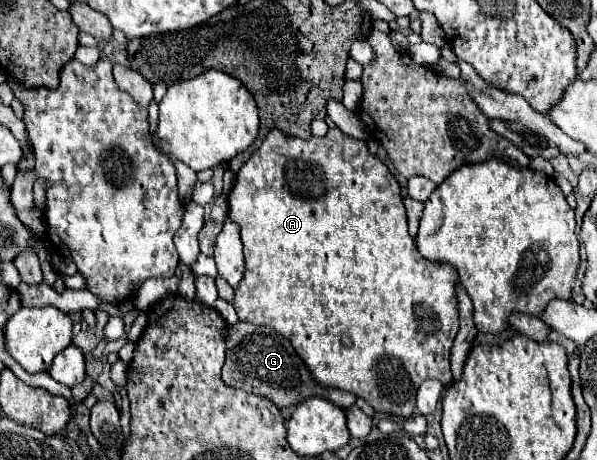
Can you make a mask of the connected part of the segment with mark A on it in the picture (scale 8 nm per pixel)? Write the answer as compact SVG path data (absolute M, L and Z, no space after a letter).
M330 128L324 138L312 136L310 140L302 138L286 138L280 130L270 130L262 146L250 156L250 160L236 174L236 182L228 194L228 216L240 226L240 236L244 242L244 258L246 272L236 290L234 308L242 322L272 326L282 336L286 336L300 358L306 362L314 380L324 386L348 390L360 398L364 398L376 412L390 412L404 418L410 418L416 408L416 392L418 386L428 378L438 378L448 384L452 380L450 372L450 348L452 340L458 332L458 298L456 284L460 282L458 272L450 264L436 264L420 256L412 236L408 234L406 210L400 196L400 186L384 162L370 154L364 140L356 140L346 136L338 128Z

